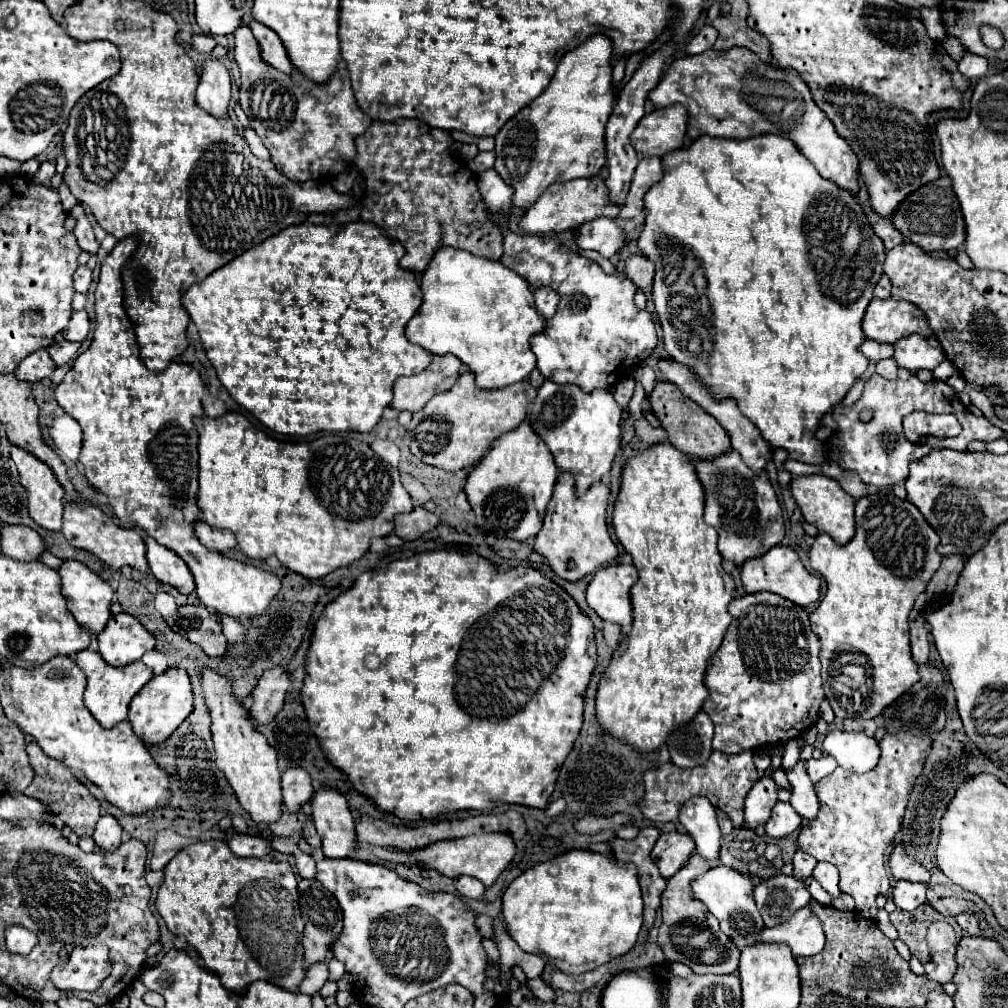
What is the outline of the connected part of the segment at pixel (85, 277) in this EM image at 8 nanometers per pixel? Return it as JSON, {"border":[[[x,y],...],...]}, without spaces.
{"border":[[[79,266],[75,276],[73,276],[73,288],[75,292],[87,292],[91,286],[91,270],[87,266]]]}

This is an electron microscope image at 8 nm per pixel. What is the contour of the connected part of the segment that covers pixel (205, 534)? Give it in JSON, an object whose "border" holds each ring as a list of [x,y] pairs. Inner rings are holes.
{"border":[[[197,522],[195,532],[197,532],[197,538],[203,542],[203,546],[207,546],[209,550],[225,554],[237,546],[235,534],[229,530],[221,530],[221,528],[213,528],[205,522]]]}

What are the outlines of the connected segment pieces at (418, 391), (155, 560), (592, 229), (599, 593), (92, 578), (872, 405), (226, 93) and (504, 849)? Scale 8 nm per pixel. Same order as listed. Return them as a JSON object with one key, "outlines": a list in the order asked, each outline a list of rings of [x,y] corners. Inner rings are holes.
{"outlines":[[[[433,356],[431,364],[423,372],[395,380],[391,408],[419,412],[429,398],[455,384],[461,366],[463,364],[457,360],[457,356]]],[[[147,536],[145,546],[147,546],[147,560],[151,574],[161,582],[177,588],[181,594],[191,594],[195,590],[195,582],[191,580],[191,572],[187,572],[187,564],[175,556],[169,548],[163,548],[157,540],[151,540]]],[[[599,218],[583,224],[575,242],[581,250],[597,250],[601,256],[611,258],[625,246],[625,230],[611,218]]],[[[615,564],[597,570],[589,588],[587,604],[609,622],[619,626],[631,626],[633,608],[629,602],[629,590],[637,582],[635,566]]],[[[69,560],[63,562],[63,566],[59,568],[61,580],[63,580],[63,596],[67,598],[67,608],[73,614],[73,618],[79,622],[81,628],[89,630],[91,634],[99,634],[107,620],[111,618],[111,604],[113,604],[113,590],[111,586],[101,580],[95,572],[91,572],[85,564]]],[[[875,374],[865,382],[865,390],[861,398],[851,408],[843,408],[843,406],[835,408],[833,418],[839,424],[839,432],[835,432],[827,442],[829,460],[839,462],[843,470],[851,470],[859,474],[861,480],[871,486],[893,486],[897,482],[907,480],[909,464],[921,460],[933,450],[941,450],[941,448],[965,450],[971,440],[991,442],[1003,436],[1003,430],[993,426],[985,416],[973,416],[969,408],[961,404],[955,390],[947,382],[939,382],[939,380],[921,382],[917,376],[911,376],[909,380],[899,380],[899,378],[887,380]],[[861,410],[873,410],[875,412],[873,420],[867,424],[859,422],[857,416]],[[917,410],[923,410],[929,414],[955,414],[963,430],[955,438],[945,438],[945,440],[927,438],[923,444],[911,444],[903,434],[901,420],[905,414],[911,414]]],[[[215,58],[201,64],[201,80],[197,88],[197,104],[217,118],[225,118],[231,104],[229,70]]],[[[475,834],[475,836],[465,836],[459,840],[445,840],[441,844],[431,844],[431,848],[423,848],[423,852],[405,852],[407,858],[415,862],[423,862],[429,868],[455,878],[459,874],[467,874],[473,878],[479,878],[485,888],[489,888],[497,876],[509,866],[509,862],[515,856],[515,842],[507,834]]]]}

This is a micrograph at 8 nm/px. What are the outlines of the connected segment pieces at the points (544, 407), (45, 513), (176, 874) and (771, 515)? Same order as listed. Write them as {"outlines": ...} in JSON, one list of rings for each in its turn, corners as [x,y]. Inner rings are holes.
{"outlines":[[[[545,380],[539,388],[527,420],[535,434],[551,450],[557,468],[573,474],[577,496],[609,474],[611,462],[621,444],[621,412],[621,406],[615,402],[609,390],[591,392],[591,396],[587,396],[573,384],[555,384],[549,380]]],[[[11,448],[11,460],[17,466],[19,482],[27,490],[29,516],[45,530],[61,532],[63,522],[63,488],[53,478],[53,472],[35,460],[23,448]]],[[[209,840],[185,846],[167,864],[155,908],[175,936],[187,938],[187,942],[199,952],[205,968],[217,974],[227,990],[243,994],[251,982],[265,980],[289,992],[297,992],[307,970],[301,944],[303,918],[297,900],[297,876],[289,864],[239,860],[231,854],[225,840]]],[[[735,450],[727,452],[727,456],[719,456],[719,460],[693,462],[693,466],[707,494],[705,522],[719,534],[717,548],[723,560],[741,566],[745,560],[763,556],[769,548],[777,546],[783,540],[783,512],[771,488],[767,472],[763,476],[755,476],[755,472],[751,472],[751,468],[743,464],[741,456]]]]}

